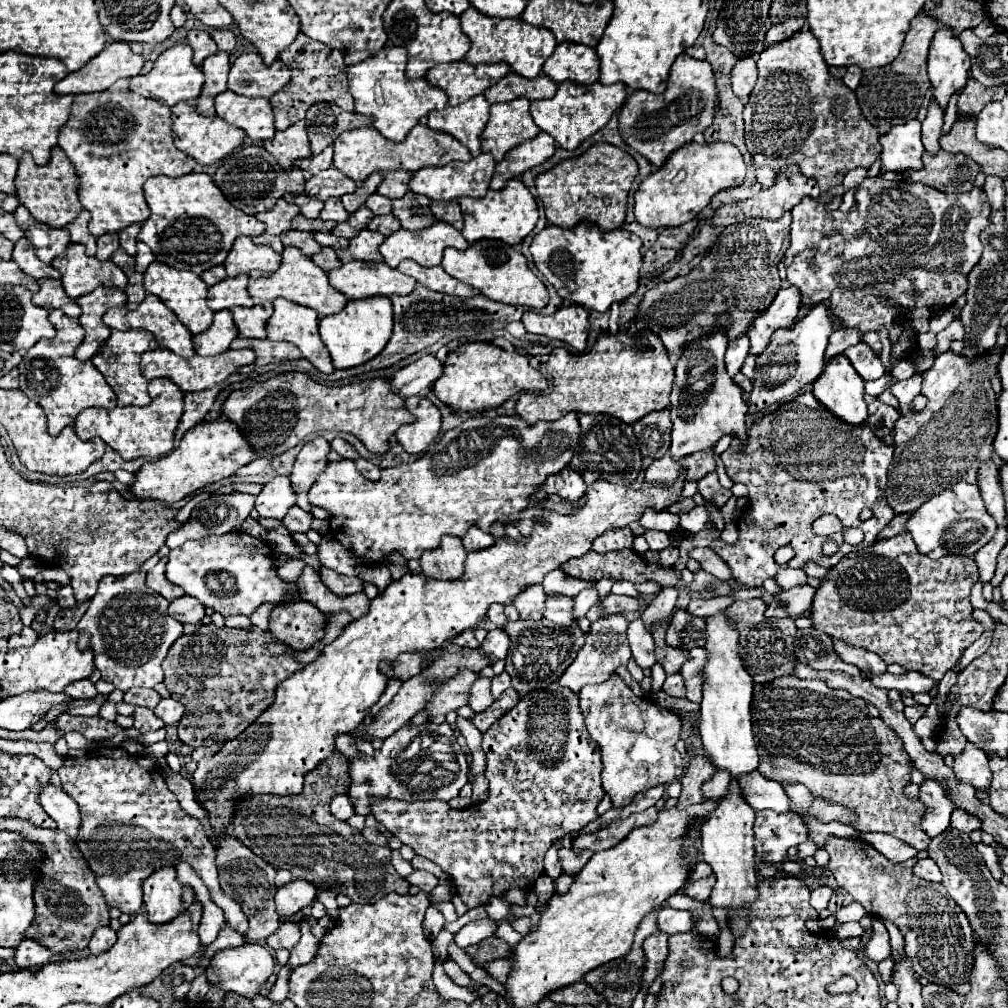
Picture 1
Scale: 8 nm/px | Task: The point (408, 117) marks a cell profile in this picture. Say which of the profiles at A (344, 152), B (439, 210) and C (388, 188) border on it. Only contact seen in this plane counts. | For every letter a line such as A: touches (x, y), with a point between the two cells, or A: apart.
A: touches (393, 140)
B: apart
C: apart

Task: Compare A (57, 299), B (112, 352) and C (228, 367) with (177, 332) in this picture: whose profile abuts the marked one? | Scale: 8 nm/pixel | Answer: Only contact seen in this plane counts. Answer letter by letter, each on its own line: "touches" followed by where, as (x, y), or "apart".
A: apart
B: touches (139, 328)
C: touches (176, 353)

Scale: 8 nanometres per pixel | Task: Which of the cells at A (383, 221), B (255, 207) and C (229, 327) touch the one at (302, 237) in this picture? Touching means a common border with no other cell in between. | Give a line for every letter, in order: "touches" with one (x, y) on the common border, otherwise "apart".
A: apart
B: apart
C: apart

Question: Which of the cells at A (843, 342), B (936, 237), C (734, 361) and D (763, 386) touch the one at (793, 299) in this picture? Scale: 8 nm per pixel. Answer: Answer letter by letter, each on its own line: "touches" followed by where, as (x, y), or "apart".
A: apart
B: touches (799, 291)
C: touches (749, 342)
D: touches (773, 332)

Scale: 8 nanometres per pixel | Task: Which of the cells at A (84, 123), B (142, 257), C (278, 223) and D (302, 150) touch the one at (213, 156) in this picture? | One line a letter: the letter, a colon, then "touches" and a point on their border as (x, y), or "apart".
A: touches (175, 144)
B: apart
C: apart
D: apart

